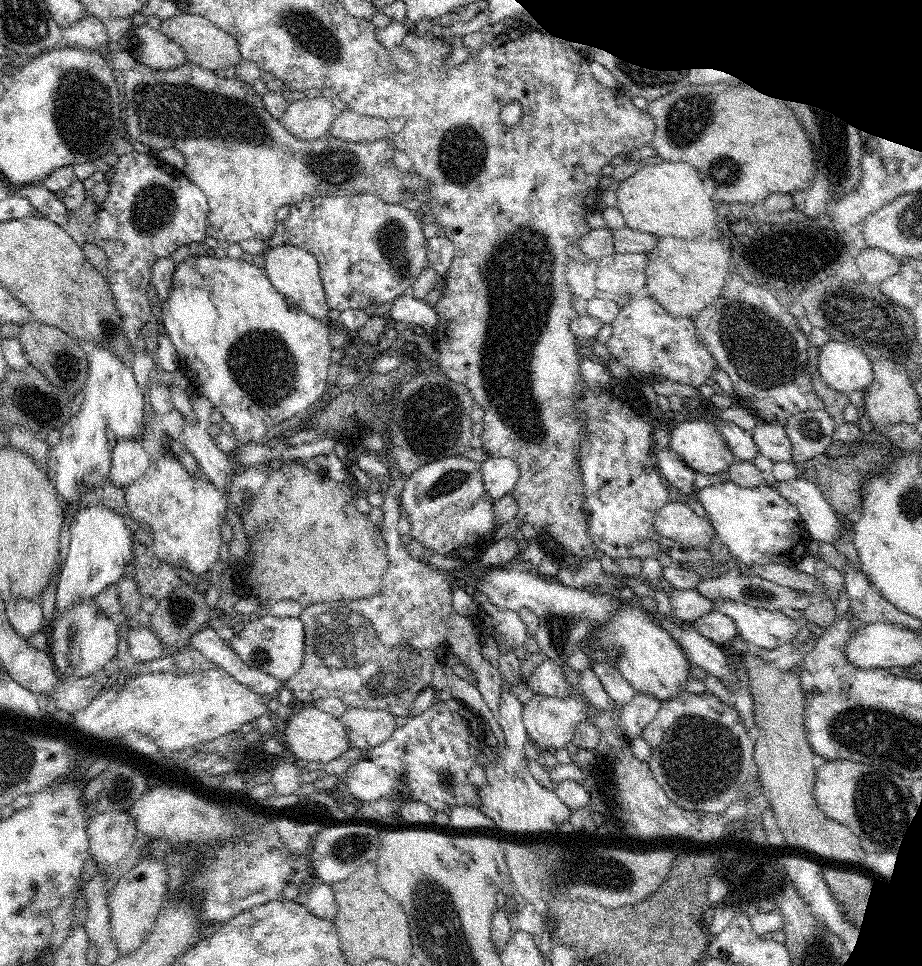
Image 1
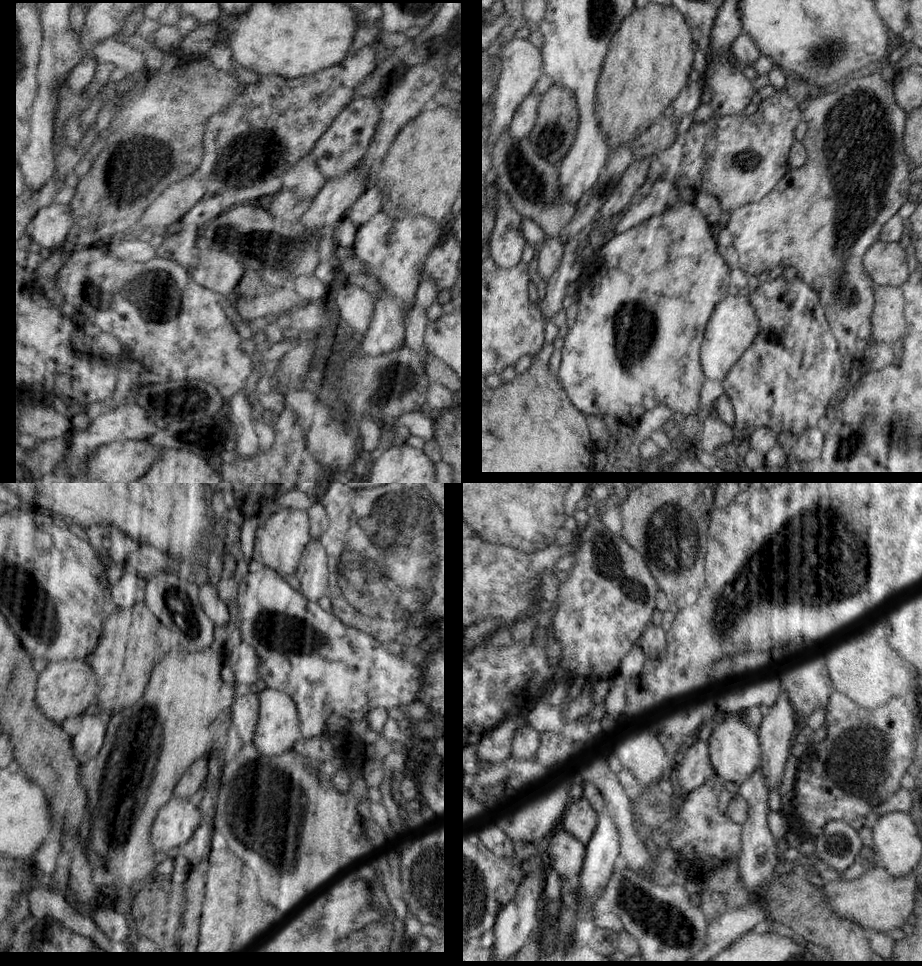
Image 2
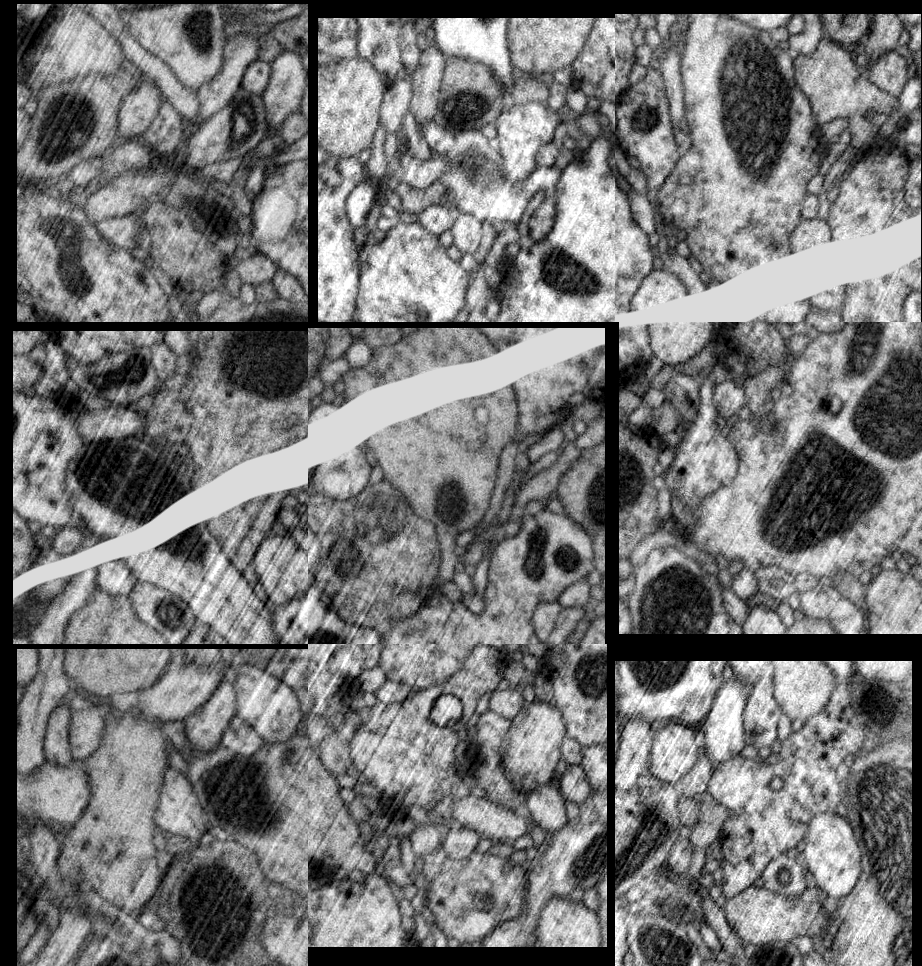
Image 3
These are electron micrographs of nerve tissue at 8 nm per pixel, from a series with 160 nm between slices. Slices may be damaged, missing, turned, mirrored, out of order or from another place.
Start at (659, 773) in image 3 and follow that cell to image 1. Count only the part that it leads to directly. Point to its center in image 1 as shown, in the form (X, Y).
(698, 442)

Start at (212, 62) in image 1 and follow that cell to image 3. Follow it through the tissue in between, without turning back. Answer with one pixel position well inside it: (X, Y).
(829, 79)

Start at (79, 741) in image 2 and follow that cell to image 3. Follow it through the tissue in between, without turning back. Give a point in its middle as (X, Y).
(87, 728)

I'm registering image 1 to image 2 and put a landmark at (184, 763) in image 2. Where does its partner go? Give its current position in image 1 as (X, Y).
(477, 912)

